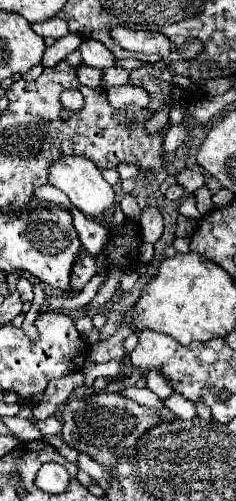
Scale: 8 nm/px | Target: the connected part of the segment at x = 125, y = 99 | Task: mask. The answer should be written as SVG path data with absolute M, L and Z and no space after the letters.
M119 85L119 87L111 87L107 89L107 101L113 109L125 109L125 107L135 107L135 109L143 109L145 105L149 105L149 97L143 89L137 89L135 85Z

